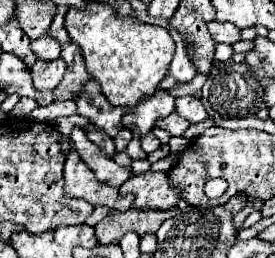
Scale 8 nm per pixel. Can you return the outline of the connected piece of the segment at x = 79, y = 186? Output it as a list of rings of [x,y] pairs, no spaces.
[[[72,147],[64,165],[64,191],[68,197],[78,197],[78,199],[86,199],[92,205],[106,205],[110,209],[116,207],[116,201],[124,199],[118,189],[108,187],[104,183],[100,183],[94,173],[90,171],[90,167],[80,159],[80,155],[76,153],[76,149]]]

